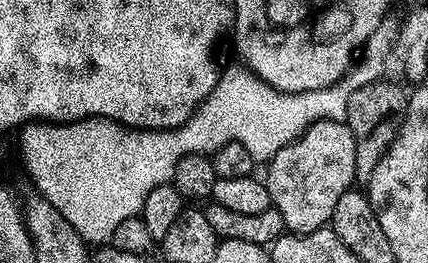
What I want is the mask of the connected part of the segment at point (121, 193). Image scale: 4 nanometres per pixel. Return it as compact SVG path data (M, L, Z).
M387 17L372 32L360 57L345 76L330 86L299 94L282 94L251 70L223 69L209 96L199 102L194 115L183 126L171 130L135 130L110 118L82 118L78 122L27 122L17 131L22 166L34 181L33 189L43 194L76 228L87 244L109 243L112 232L123 220L141 215L144 200L152 188L167 185L176 164L189 154L213 155L224 144L244 144L255 163L266 164L288 144L292 144L312 124L332 120L345 122L348 96L364 84L379 81L387 73L386 57L398 35L399 19Z

